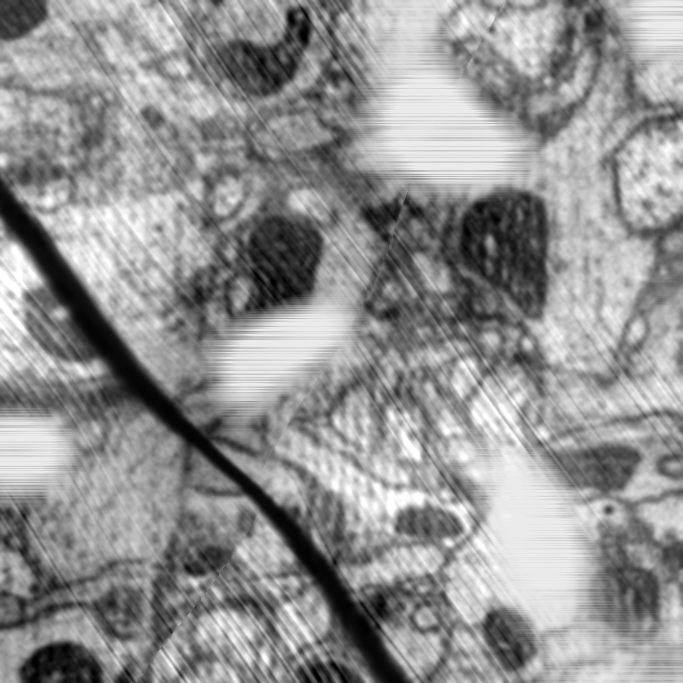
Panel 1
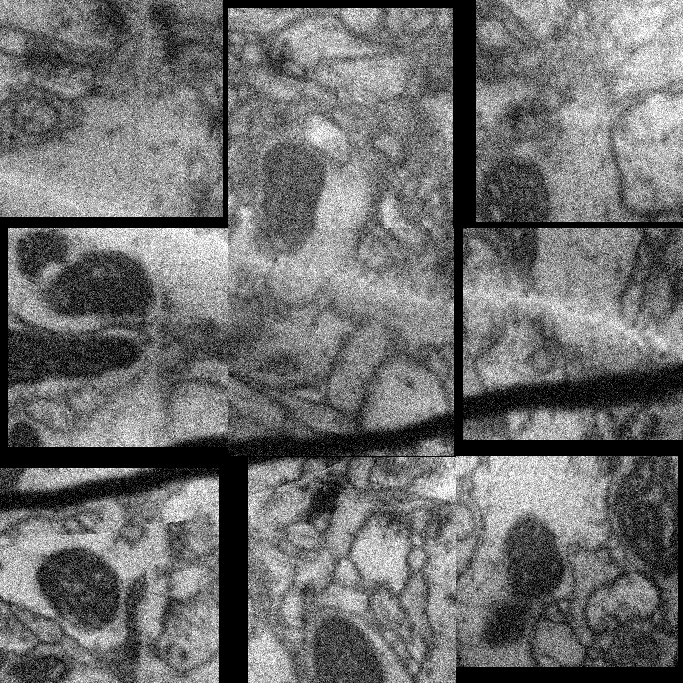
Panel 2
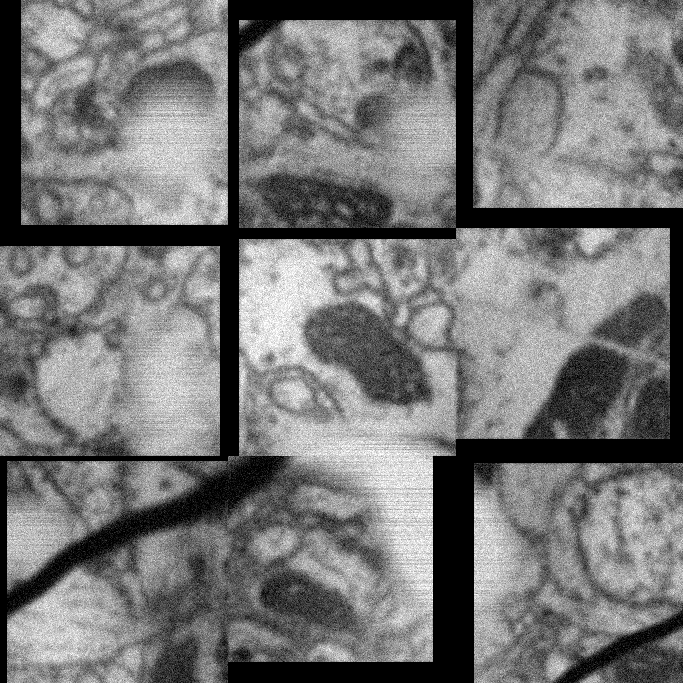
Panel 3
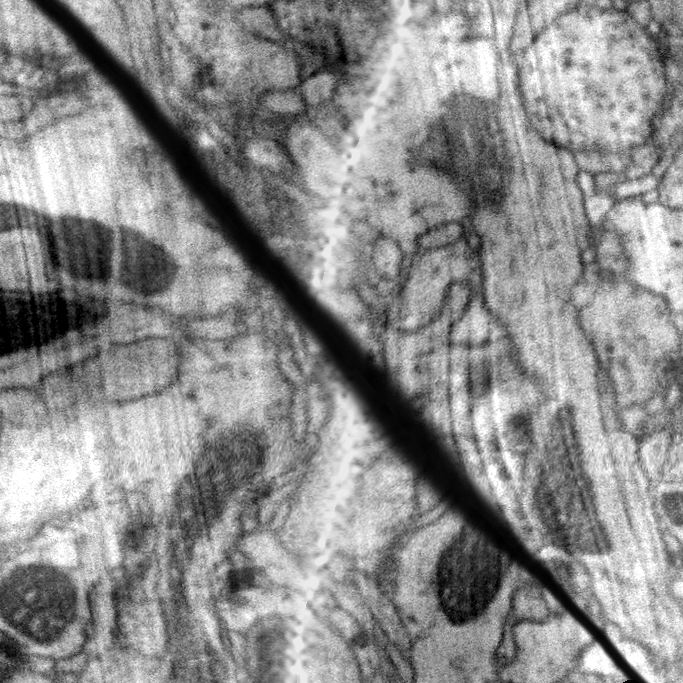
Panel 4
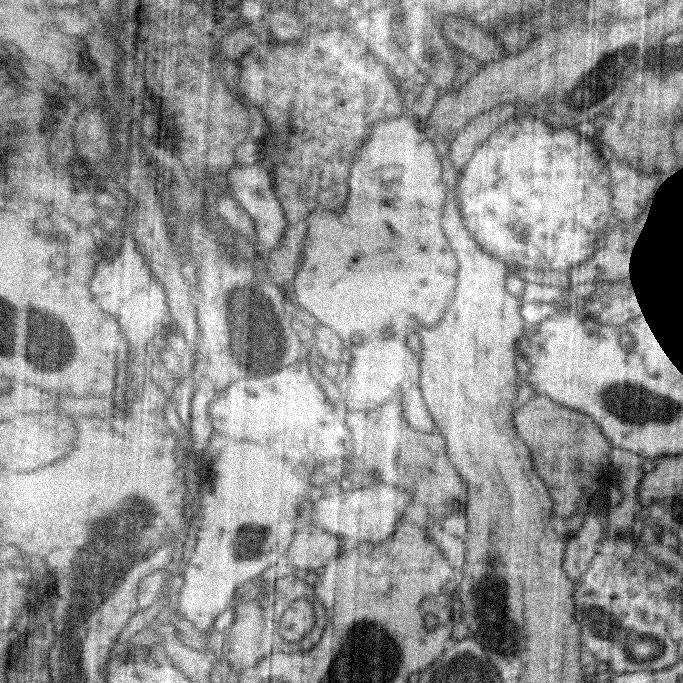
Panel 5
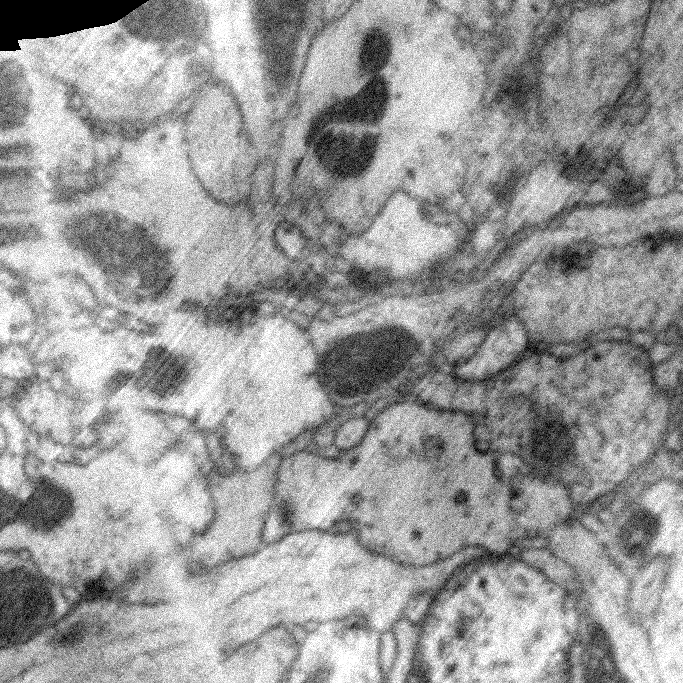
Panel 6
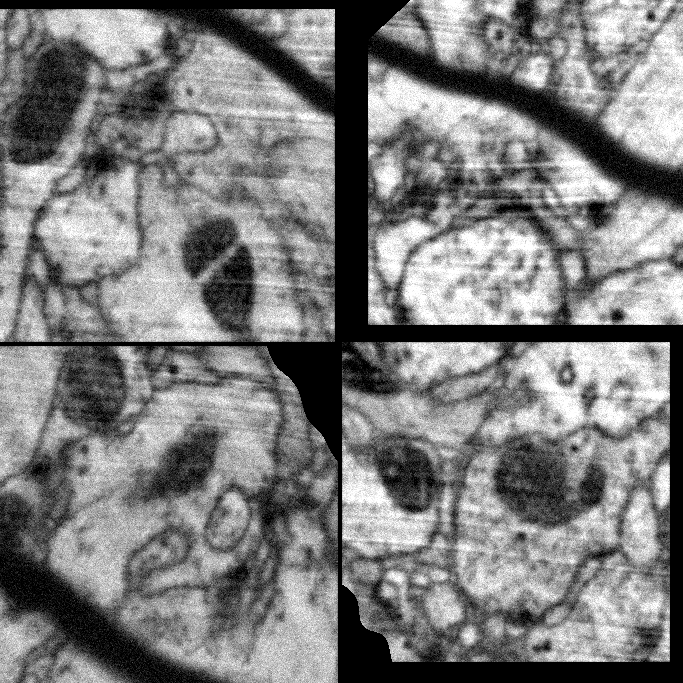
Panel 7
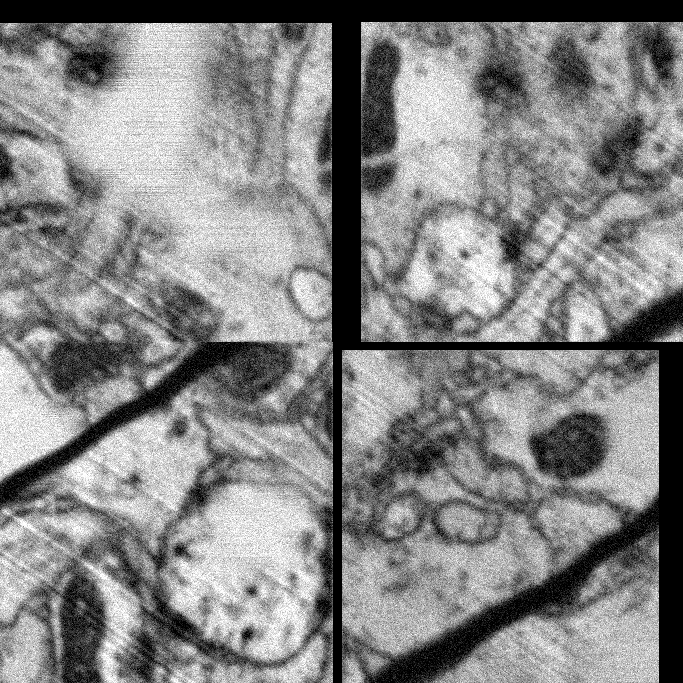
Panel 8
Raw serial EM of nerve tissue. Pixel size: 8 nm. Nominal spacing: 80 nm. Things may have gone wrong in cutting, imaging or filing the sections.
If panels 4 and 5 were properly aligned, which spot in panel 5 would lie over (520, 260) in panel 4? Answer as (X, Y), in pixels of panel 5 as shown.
(454, 363)

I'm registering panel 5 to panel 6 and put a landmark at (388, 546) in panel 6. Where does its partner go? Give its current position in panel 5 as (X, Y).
(439, 307)

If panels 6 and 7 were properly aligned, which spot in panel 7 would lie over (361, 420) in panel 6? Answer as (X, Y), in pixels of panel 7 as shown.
(17, 44)

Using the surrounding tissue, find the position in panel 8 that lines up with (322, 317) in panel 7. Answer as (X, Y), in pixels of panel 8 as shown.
(276, 63)

